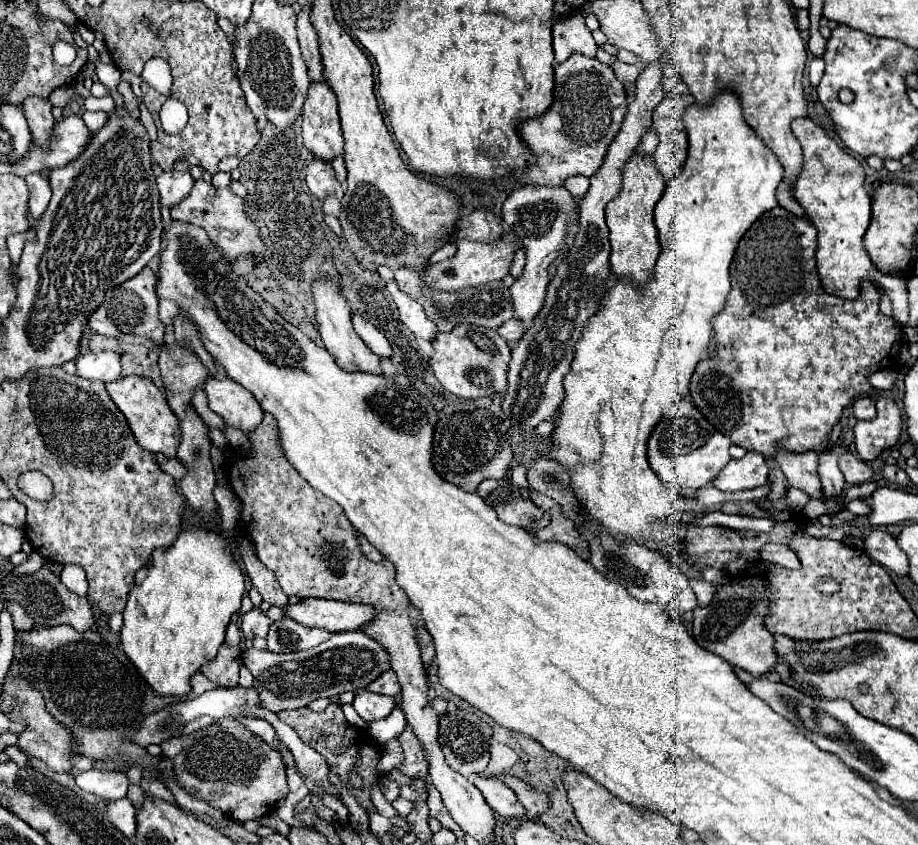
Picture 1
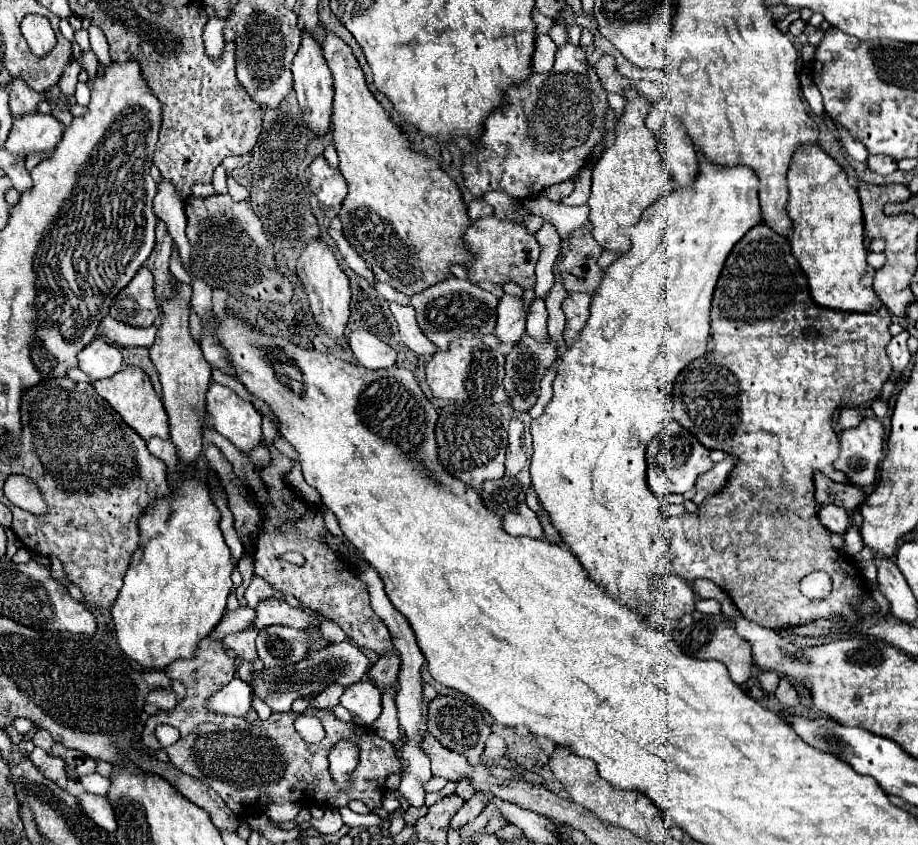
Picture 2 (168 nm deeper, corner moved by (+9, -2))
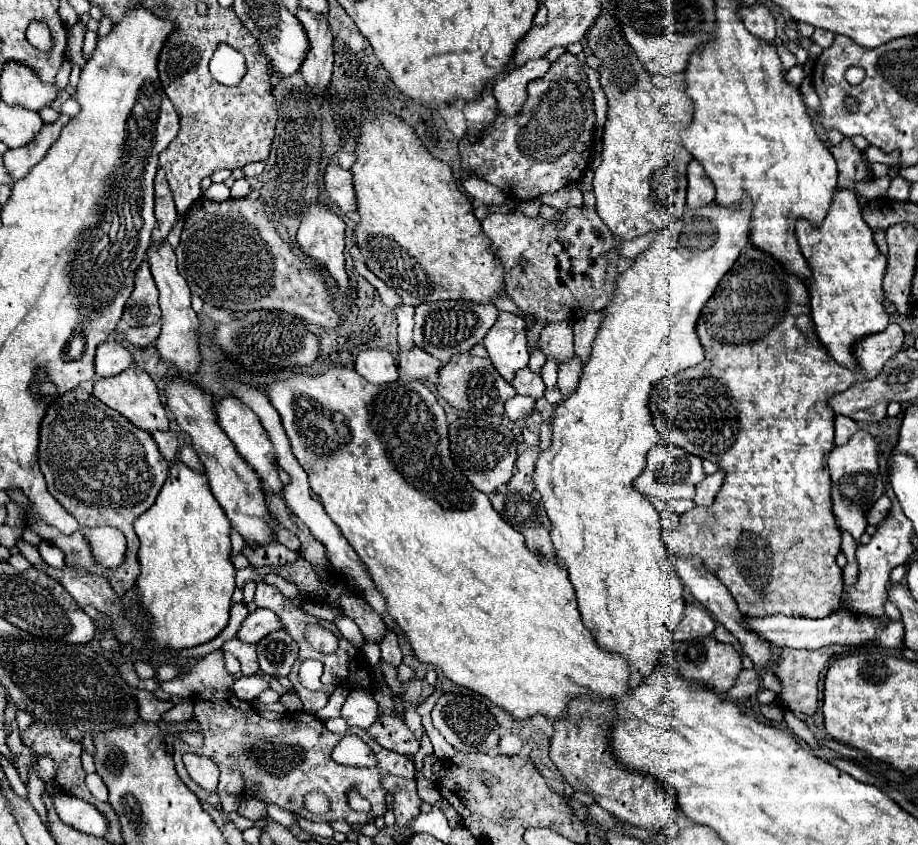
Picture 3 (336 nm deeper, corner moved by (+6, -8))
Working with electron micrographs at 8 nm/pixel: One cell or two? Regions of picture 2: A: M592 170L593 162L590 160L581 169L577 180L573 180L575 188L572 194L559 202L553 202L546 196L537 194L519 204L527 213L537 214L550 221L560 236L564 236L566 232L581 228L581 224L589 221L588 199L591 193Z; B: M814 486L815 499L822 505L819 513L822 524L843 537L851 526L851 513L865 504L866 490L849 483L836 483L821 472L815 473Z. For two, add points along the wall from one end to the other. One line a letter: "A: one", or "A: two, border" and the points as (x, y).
A: two, border (558, 203), (564, 205), (587, 203)
B: two, border (822, 505), (831, 503), (843, 507), (850, 513)

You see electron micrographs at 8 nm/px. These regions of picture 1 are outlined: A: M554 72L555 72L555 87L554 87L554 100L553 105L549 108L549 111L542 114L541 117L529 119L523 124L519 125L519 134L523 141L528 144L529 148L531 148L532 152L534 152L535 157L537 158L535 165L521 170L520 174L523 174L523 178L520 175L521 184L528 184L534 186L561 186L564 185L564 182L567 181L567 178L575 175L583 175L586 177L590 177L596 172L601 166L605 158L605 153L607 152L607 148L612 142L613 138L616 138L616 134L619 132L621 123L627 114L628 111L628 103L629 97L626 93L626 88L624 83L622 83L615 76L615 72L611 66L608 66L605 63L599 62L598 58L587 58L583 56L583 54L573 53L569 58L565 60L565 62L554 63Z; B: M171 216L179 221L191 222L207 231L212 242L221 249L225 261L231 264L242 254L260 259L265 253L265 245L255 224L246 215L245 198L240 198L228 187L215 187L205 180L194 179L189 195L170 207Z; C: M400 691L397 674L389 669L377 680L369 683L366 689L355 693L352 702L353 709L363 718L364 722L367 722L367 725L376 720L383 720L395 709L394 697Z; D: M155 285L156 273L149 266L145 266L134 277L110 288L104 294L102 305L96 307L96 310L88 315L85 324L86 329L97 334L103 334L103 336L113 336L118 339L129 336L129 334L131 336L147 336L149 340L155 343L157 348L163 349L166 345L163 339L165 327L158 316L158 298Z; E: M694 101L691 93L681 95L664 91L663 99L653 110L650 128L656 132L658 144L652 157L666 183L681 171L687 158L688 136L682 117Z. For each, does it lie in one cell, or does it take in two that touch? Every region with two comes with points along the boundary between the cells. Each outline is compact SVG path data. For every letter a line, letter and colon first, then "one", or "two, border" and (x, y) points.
A: one
B: one
C: two, border (366, 689), (380, 693), (393, 697)
D: two, border (102, 304), (106, 315), (123, 335)
E: one

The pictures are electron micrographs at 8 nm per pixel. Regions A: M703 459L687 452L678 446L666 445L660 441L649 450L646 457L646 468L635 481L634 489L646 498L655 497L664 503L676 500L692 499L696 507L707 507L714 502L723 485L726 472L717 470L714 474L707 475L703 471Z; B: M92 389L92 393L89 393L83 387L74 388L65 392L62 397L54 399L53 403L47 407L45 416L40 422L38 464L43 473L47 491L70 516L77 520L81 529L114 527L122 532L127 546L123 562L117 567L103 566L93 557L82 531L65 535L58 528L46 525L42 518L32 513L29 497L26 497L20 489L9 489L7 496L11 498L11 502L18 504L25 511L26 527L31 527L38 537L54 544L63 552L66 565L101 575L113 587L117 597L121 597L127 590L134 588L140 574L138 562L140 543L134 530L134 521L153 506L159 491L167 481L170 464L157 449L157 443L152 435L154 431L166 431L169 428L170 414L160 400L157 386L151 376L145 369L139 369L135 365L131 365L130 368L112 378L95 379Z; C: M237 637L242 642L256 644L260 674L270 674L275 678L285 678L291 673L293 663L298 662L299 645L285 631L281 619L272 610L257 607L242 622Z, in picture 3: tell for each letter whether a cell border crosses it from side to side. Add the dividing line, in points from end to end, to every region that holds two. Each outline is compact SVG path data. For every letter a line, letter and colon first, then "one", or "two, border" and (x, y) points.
A: two, border (708, 475), (695, 487), (693, 498)
B: two, border (92, 392), (106, 405), (124, 415), (139, 428), (152, 434)
C: two, border (283, 629), (271, 631), (256, 644)

